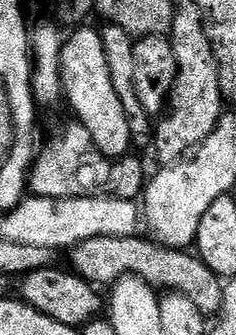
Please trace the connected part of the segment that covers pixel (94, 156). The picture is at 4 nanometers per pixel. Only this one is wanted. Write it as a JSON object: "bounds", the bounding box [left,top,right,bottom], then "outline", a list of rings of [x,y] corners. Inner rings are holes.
{"bounds":[28,120,142,199],"outline":[[[71,120],[46,146],[41,146],[35,156],[33,166],[28,176],[28,189],[35,197],[51,197],[52,199],[68,199],[69,197],[93,197],[109,191],[111,194],[130,199],[139,192],[142,177],[142,165],[127,155],[115,164],[109,157],[105,157],[90,141],[85,127],[78,120]]]}

